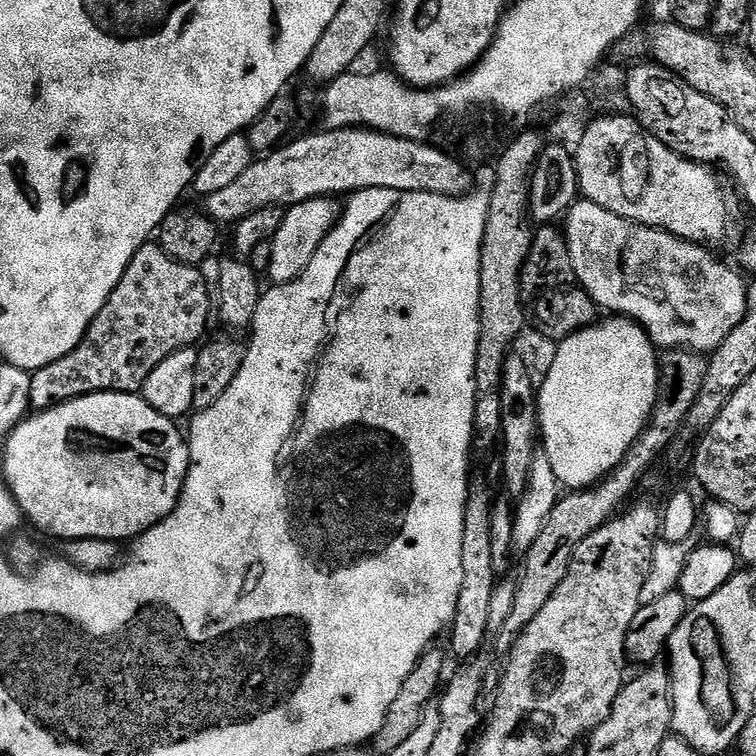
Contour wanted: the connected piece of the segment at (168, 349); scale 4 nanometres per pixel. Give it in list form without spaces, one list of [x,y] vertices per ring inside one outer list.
[[[149,242],[142,245],[138,254],[134,254],[120,284],[110,294],[106,306],[88,328],[83,342],[70,350],[70,354],[58,358],[58,362],[50,362],[35,369],[32,375],[33,386],[30,389],[31,407],[43,410],[79,396],[112,389],[117,392],[136,392],[143,389],[146,378],[150,378],[150,374],[154,374],[154,368],[160,362],[166,362],[170,354],[180,348],[193,347],[197,343],[195,340],[203,341],[208,319],[214,316],[214,292],[213,289],[212,292],[208,289],[208,280],[200,271],[197,265],[176,260],[159,243]]]

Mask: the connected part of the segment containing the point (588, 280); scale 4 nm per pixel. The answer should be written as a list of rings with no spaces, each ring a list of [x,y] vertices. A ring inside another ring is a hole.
[[[577,199],[576,203],[567,209],[567,212],[568,228],[566,227],[566,235],[568,238],[568,249],[578,261],[578,267],[574,272],[575,279],[579,281],[587,291],[594,294],[594,299],[601,309],[609,308],[609,310],[612,311],[609,313],[619,314],[621,317],[635,320],[637,323],[643,325],[645,331],[661,349],[693,348],[694,351],[700,352],[696,354],[711,354],[716,351],[718,346],[722,346],[722,342],[726,342],[726,338],[730,332],[742,322],[748,310],[749,281],[744,281],[744,279],[746,279],[745,273],[741,271],[739,267],[733,266],[733,268],[731,268],[726,261],[715,260],[715,258],[704,249],[707,247],[705,247],[703,243],[683,240],[683,238],[675,236],[672,232],[665,232],[663,228],[651,228],[648,224],[637,224],[631,220],[622,218],[618,214],[614,214],[609,208],[603,208],[600,204],[594,203],[593,200]]]

